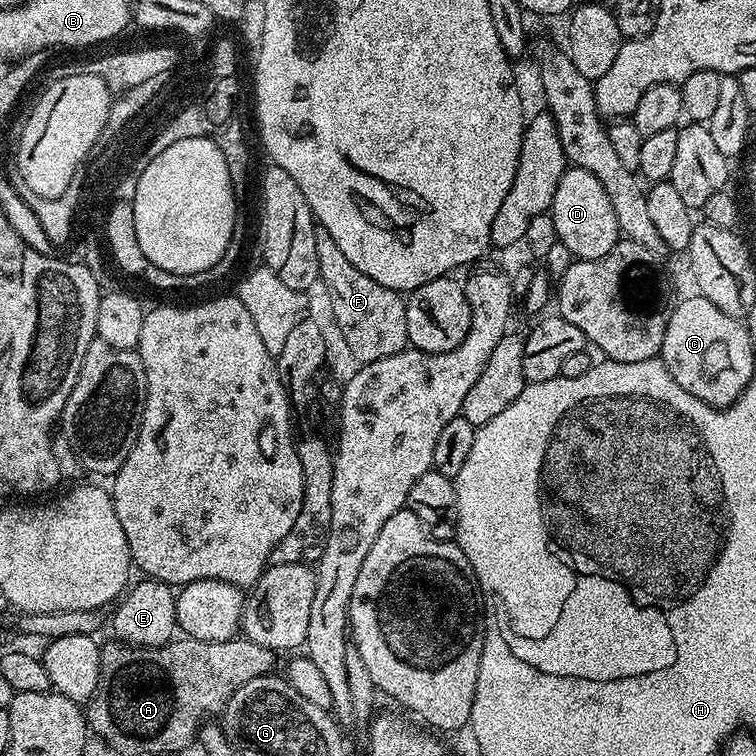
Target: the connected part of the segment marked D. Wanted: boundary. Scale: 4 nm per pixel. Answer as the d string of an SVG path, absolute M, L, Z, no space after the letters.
M569 166L562 174L562 182L558 182L558 190L554 190L554 202L550 209L554 222L554 230L559 243L570 250L577 260L597 260L622 239L618 226L618 218L614 214L614 206L610 206L610 194L602 190L602 182L594 178L594 174L585 168Z

